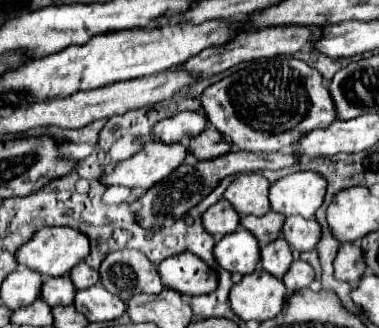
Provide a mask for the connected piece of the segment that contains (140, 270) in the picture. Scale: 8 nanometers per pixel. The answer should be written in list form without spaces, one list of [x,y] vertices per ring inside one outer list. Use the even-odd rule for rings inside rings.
[[[116,250],[100,266],[100,282],[112,294],[128,302],[134,294],[160,294],[164,284],[156,266],[138,250]]]

